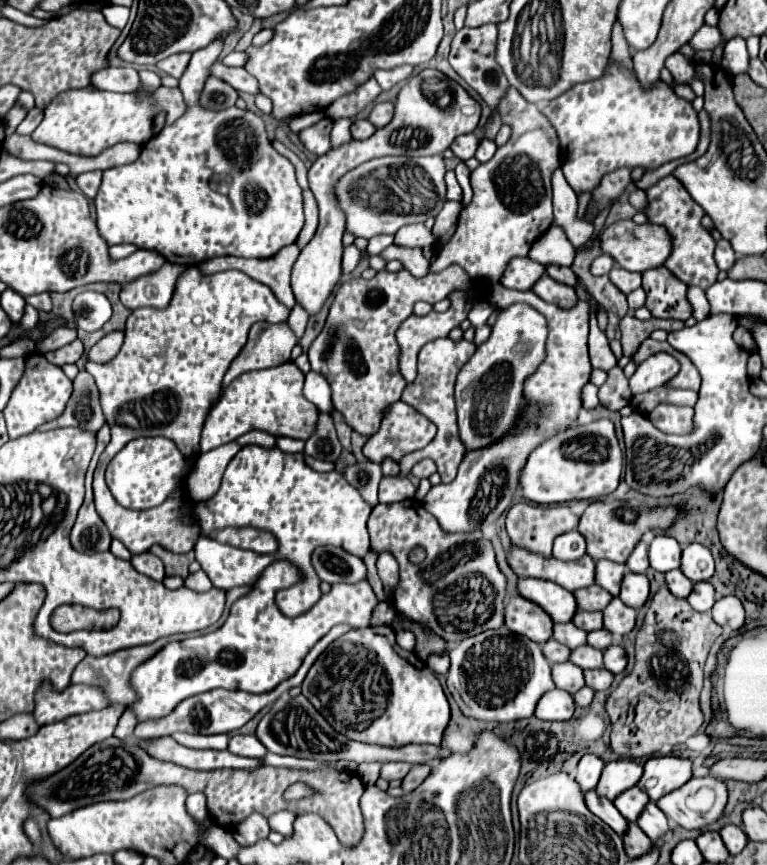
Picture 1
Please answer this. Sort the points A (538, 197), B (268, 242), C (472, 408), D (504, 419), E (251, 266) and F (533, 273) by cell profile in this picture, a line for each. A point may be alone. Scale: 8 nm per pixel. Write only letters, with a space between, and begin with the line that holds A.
A
B
C D
E
F

